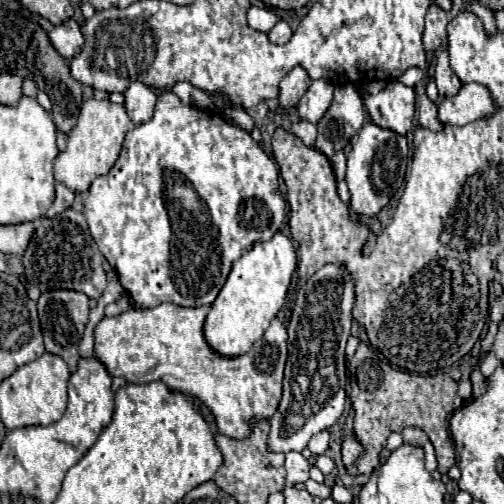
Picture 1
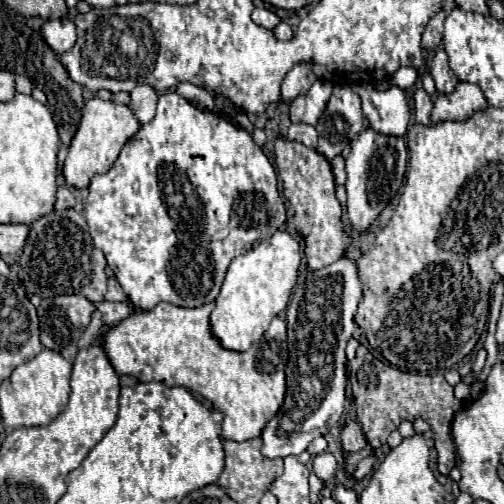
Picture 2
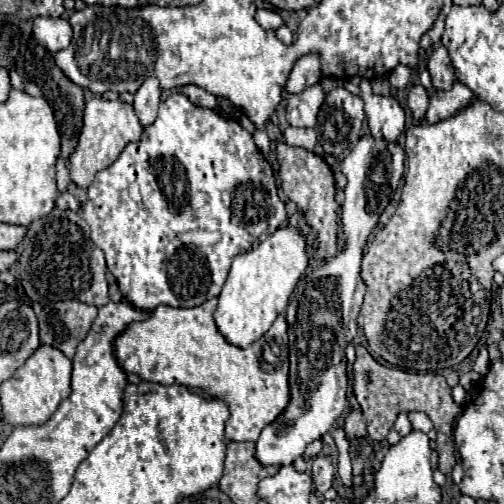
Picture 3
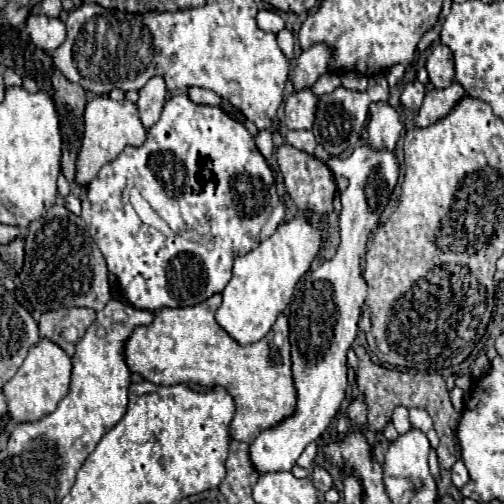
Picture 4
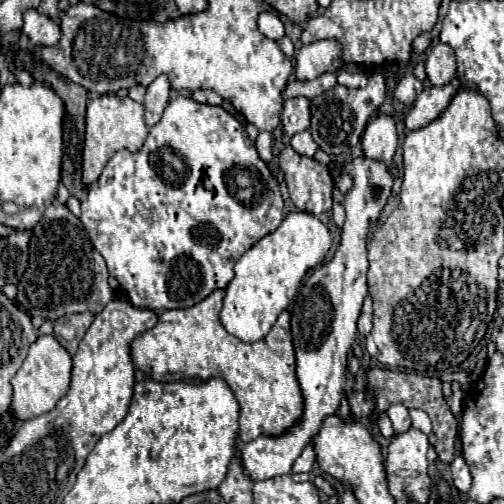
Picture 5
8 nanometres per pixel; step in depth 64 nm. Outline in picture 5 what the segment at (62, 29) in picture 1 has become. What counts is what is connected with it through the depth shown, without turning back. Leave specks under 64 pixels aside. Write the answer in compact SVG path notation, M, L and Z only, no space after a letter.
M28 10L24 14L22 32L30 38L32 44L38 46L54 46L60 38L60 28L48 16L40 16L36 10Z

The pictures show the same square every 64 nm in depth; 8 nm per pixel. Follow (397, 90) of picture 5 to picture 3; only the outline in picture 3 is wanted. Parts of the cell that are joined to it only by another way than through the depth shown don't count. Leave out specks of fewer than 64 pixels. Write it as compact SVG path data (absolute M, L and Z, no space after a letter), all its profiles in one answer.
M422 84L410 86L408 96L406 96L406 104L412 110L412 116L422 120L424 114L426 114L426 108L428 108L428 92L426 92L426 88Z

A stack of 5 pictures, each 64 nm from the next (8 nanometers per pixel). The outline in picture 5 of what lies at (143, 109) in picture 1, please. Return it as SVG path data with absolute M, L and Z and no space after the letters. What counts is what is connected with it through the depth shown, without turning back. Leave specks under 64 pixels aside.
M158 76L150 86L148 86L148 92L146 92L146 98L144 98L144 108L146 108L146 124L148 126L154 126L160 118L162 118L162 112L164 108L168 106L170 102L170 80L168 76Z

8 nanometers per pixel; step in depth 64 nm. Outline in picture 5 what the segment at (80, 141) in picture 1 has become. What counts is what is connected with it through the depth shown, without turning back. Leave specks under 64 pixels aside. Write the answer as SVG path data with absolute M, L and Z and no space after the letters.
M102 94L88 104L86 112L86 140L84 140L84 156L82 156L82 182L92 184L100 178L106 162L118 150L138 152L148 136L148 126L144 122L144 106L134 102L132 98L118 98L116 94Z

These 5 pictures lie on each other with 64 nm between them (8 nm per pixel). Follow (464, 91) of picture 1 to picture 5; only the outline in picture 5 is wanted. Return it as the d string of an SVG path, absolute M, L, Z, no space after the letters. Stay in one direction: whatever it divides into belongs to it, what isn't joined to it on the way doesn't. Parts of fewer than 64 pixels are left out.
M454 84L440 86L440 88L436 88L436 86L424 88L422 94L416 98L416 102L406 112L406 118L404 118L406 130L416 130L416 128L422 128L428 122L432 122L448 106L448 102L456 94L456 90L458 88Z

